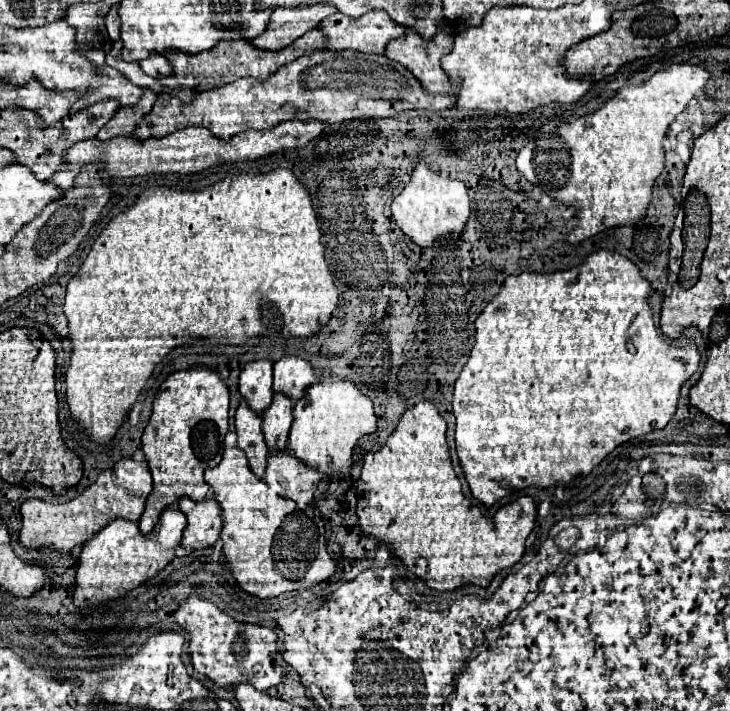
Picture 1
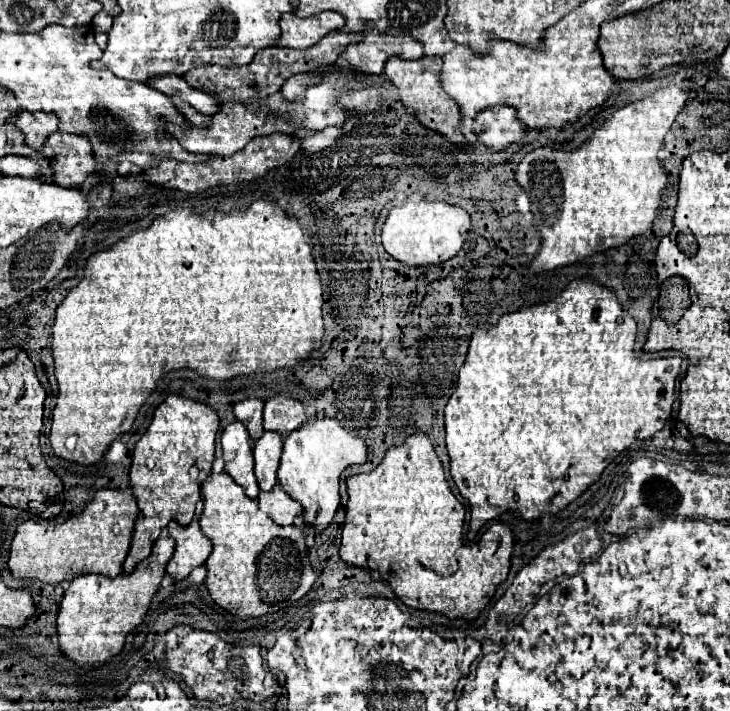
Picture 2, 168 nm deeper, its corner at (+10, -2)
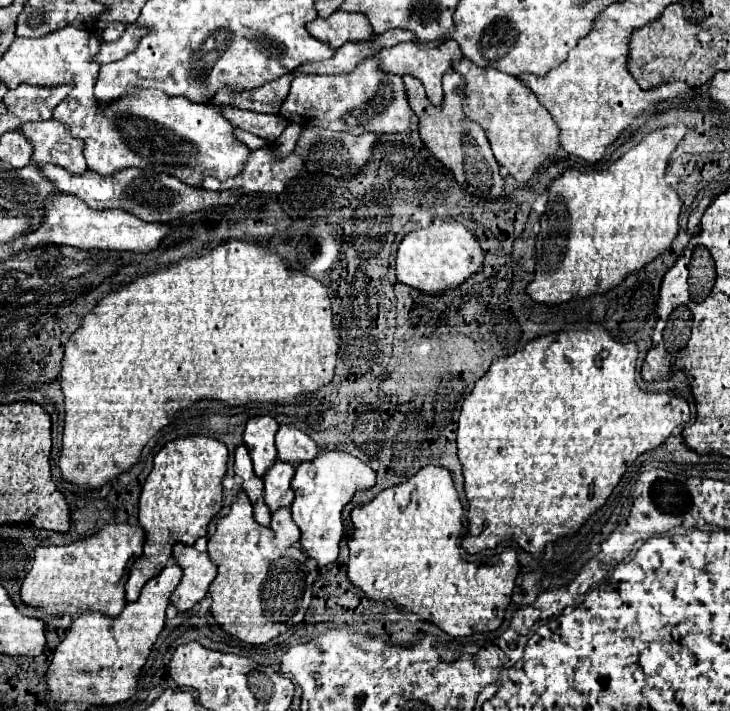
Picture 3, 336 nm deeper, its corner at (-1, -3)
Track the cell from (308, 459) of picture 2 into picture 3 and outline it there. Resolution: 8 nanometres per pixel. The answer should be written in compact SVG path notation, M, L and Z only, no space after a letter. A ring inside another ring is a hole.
M322 449L314 461L300 463L292 479L296 499L292 503L292 519L300 527L300 543L304 553L316 561L318 567L334 565L338 559L338 543L342 539L342 509L354 499L358 491L366 491L376 485L374 471L360 459L354 459L342 451Z

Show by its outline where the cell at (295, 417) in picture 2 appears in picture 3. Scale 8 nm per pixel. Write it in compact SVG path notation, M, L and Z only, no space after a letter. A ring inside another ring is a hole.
M282 425L276 433L276 447L278 447L278 459L288 461L292 465L298 465L300 461L312 461L316 457L318 447L306 435L294 425Z

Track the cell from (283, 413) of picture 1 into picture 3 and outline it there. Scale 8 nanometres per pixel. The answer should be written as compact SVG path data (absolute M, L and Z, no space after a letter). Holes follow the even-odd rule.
M276 461L272 469L264 477L264 503L268 505L270 513L282 507L290 507L294 501L294 493L290 481L294 477L294 465Z

